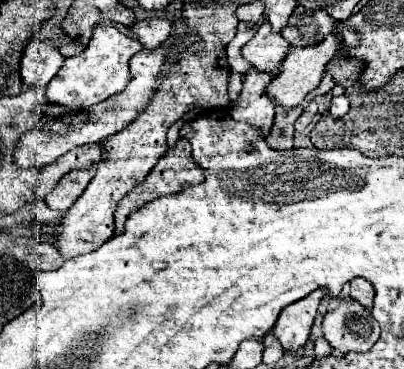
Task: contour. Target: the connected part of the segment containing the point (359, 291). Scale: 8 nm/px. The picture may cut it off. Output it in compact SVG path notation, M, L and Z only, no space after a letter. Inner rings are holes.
M354 278L350 282L350 296L352 300L358 300L360 304L364 304L366 308L372 308L372 302L374 302L374 290L372 290L372 284L364 278Z

